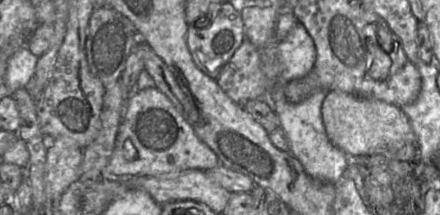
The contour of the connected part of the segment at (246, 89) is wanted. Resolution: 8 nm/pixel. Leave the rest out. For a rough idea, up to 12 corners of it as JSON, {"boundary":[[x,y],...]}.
{"boundary":[[248,39],[216,81],[241,106],[268,92]]}

